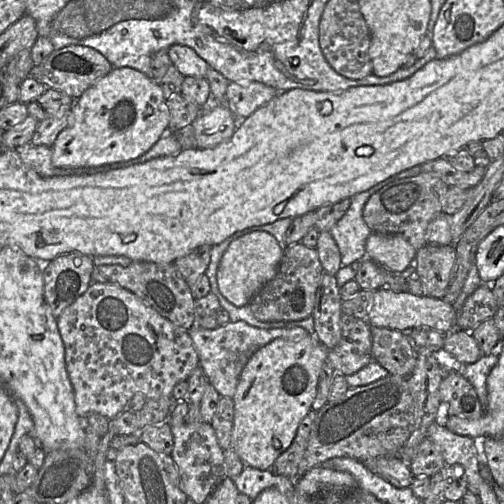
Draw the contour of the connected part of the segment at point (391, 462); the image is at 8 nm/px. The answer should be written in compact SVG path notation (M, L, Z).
M379 456L363 462L373 473L381 476L397 488L410 487L414 475L399 456Z

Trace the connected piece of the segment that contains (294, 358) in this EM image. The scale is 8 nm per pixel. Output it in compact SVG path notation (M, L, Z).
M313 334L292 341L277 338L254 352L243 367L235 393L231 448L245 466L268 470L292 443L300 421L311 410L328 350Z

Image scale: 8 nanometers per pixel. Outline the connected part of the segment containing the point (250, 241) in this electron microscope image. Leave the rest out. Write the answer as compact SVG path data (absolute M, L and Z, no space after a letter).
M254 231L234 240L223 253L217 270L218 289L225 299L238 307L248 305L253 296L275 276L283 248L264 231Z

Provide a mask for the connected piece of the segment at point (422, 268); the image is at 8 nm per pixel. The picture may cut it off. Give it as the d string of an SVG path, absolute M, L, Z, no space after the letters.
M426 244L418 250L414 276L421 281L424 296L440 299L444 297L455 263L454 245Z

